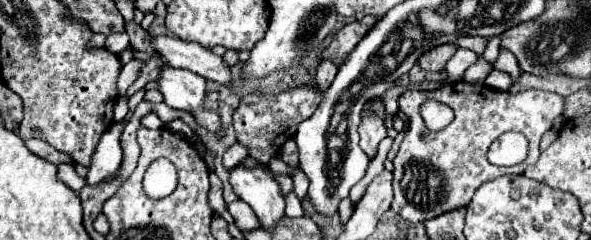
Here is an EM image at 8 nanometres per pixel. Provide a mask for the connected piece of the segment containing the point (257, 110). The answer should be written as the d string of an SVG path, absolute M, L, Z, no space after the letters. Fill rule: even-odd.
M313 84L281 92L273 98L265 98L259 92L245 96L233 114L233 126L235 126L239 144L243 144L249 150L249 156L253 156L261 164L269 166L271 158L279 156L279 148L289 138L293 138L293 132L297 130L297 126L305 118L309 118L309 114L313 114L313 110L319 106L321 98L323 98L323 94Z

